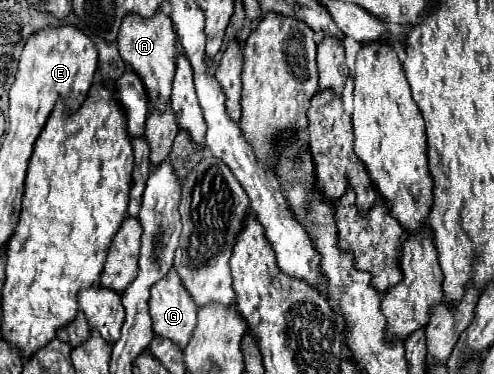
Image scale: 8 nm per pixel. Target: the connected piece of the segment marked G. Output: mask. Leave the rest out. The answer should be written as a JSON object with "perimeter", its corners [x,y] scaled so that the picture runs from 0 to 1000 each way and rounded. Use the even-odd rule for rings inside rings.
{"perimeter":[[[350,719],[306,767],[302,837],[314,896],[350,912],[362,933],[379,928],[399,869],[399,816]]]}

